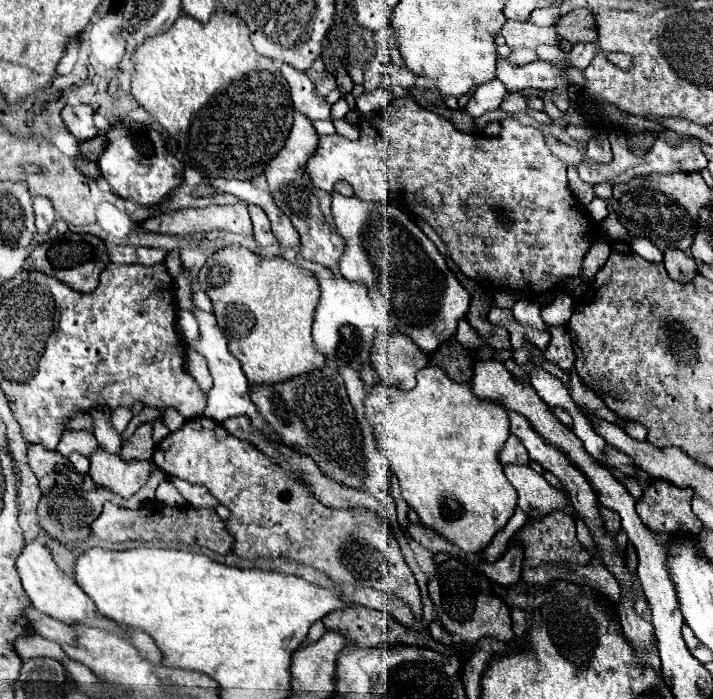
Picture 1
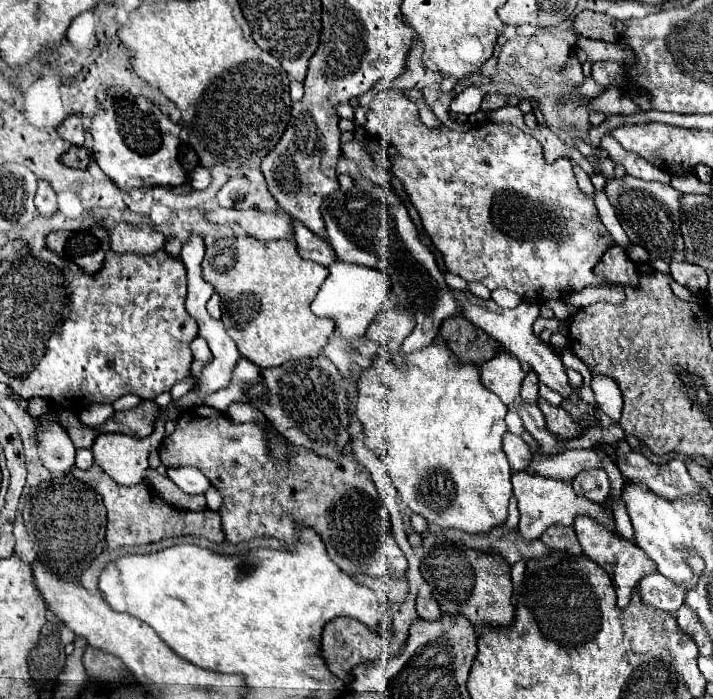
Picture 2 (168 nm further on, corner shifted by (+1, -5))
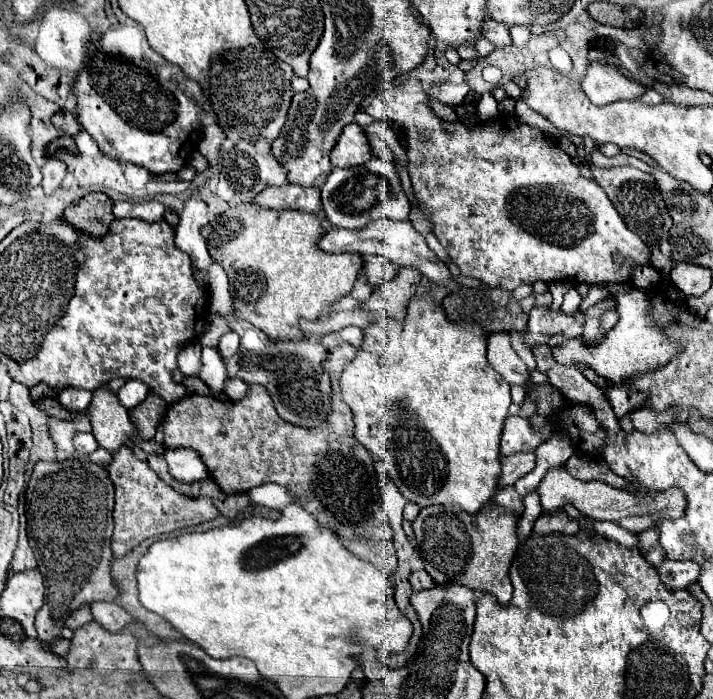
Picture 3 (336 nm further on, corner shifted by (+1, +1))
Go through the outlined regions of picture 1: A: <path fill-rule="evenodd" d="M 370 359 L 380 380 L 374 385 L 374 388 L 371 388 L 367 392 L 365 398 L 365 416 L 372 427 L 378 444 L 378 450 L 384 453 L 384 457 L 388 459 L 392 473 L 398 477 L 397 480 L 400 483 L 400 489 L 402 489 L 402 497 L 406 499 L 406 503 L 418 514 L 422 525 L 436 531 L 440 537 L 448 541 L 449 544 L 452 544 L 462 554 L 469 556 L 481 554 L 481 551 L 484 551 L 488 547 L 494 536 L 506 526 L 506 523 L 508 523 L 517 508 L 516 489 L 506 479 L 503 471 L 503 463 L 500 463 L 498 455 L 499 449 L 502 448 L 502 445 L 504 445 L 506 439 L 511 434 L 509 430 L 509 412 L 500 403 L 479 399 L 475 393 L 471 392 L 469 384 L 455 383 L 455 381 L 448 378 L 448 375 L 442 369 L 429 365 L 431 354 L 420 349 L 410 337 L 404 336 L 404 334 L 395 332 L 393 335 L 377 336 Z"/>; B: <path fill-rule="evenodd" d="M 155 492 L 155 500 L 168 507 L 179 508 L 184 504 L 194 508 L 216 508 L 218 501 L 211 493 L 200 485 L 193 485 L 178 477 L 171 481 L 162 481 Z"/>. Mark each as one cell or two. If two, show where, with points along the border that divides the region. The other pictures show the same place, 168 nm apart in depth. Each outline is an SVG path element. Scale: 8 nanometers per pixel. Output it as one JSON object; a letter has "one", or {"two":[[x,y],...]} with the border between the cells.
{"A":{"two":[[428,365],[424,366],[417,373],[415,385],[407,391],[390,386],[380,380]]},"B":{"two":[[171,481],[178,492],[187,503]]}}

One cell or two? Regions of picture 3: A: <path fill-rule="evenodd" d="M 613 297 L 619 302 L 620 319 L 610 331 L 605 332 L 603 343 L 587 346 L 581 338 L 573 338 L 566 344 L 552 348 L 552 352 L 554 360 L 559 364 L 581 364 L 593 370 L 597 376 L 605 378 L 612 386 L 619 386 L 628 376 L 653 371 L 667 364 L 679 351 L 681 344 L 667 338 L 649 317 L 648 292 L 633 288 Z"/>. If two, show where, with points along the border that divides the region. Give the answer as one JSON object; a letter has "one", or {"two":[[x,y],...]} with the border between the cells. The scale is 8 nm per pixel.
{"A":"one"}

